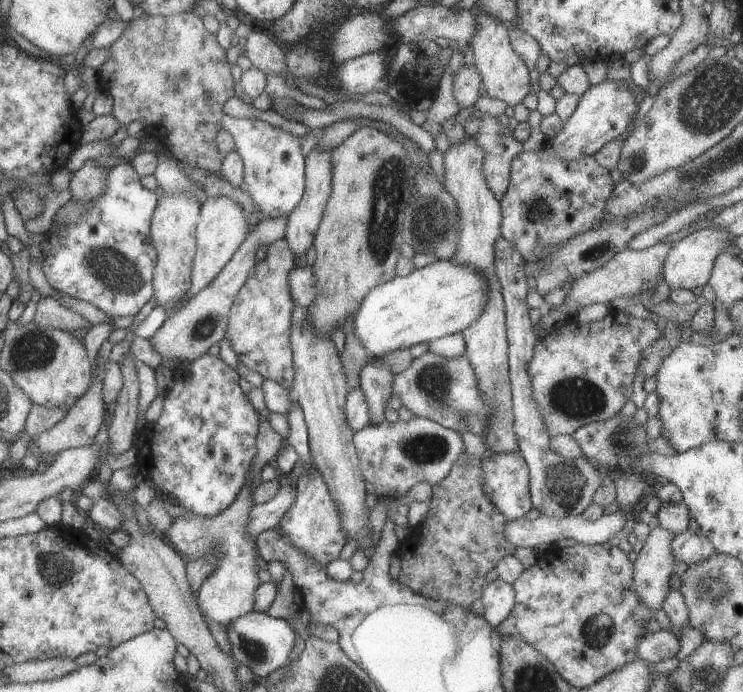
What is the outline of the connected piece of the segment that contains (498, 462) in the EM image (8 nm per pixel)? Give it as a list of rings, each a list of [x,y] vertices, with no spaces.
[[[499,452],[482,456],[479,464],[483,472],[483,494],[507,520],[521,518],[531,508],[528,468],[519,452]]]

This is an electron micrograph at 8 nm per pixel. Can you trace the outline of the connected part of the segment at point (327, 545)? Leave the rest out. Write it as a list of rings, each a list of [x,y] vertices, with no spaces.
[[[317,470],[304,472],[299,475],[295,485],[295,502],[279,519],[278,526],[281,532],[291,540],[291,544],[305,552],[313,562],[326,566],[332,560],[338,559],[339,551],[345,544],[345,532],[339,522],[339,508],[331,498],[323,478]]]

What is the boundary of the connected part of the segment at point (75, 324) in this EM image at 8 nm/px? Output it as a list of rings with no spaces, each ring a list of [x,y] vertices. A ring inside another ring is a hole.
[[[40,297],[36,303],[33,322],[43,328],[55,330],[73,330],[73,328],[90,328],[90,323],[79,314],[71,312],[53,297]]]

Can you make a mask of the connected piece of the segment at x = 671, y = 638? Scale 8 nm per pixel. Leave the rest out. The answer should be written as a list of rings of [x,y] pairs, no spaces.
[[[660,629],[658,632],[645,634],[637,642],[637,659],[651,664],[663,659],[673,659],[679,648],[677,636],[670,630]]]

